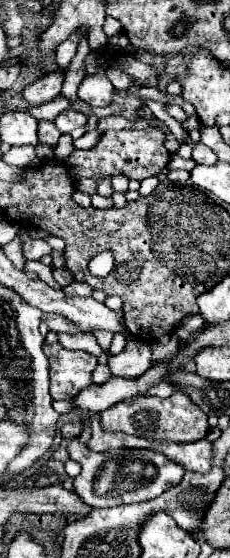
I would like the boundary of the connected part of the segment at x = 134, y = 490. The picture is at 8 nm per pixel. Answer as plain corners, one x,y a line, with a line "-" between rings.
79,440
67,444
69,458
81,464
81,474
73,478
75,492
91,508
111,508
121,504
137,504
153,500
163,494
169,486
177,486
185,474
183,466
171,462
167,456
155,450
109,450
109,452
87,452
87,446

